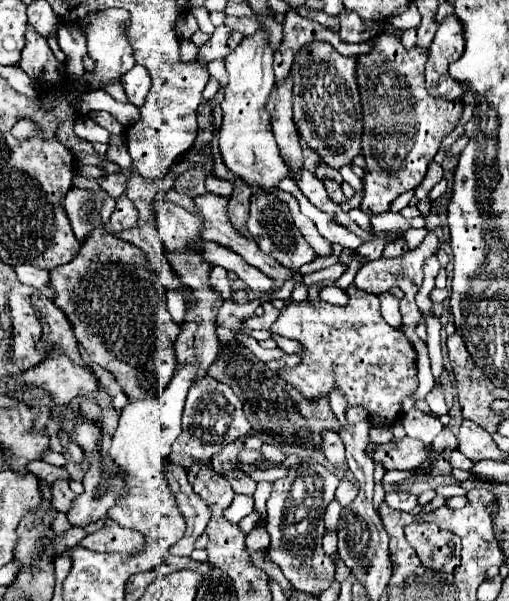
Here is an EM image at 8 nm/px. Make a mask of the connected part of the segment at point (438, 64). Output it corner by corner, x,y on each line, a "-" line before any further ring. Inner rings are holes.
447,16
437,34
435,40
429,48
429,58
427,58
427,68
425,68
425,78
427,84
437,88
445,86
445,82
451,80
447,68
451,62
461,58
465,40
463,40
463,32
461,32
461,22
457,20
457,16

